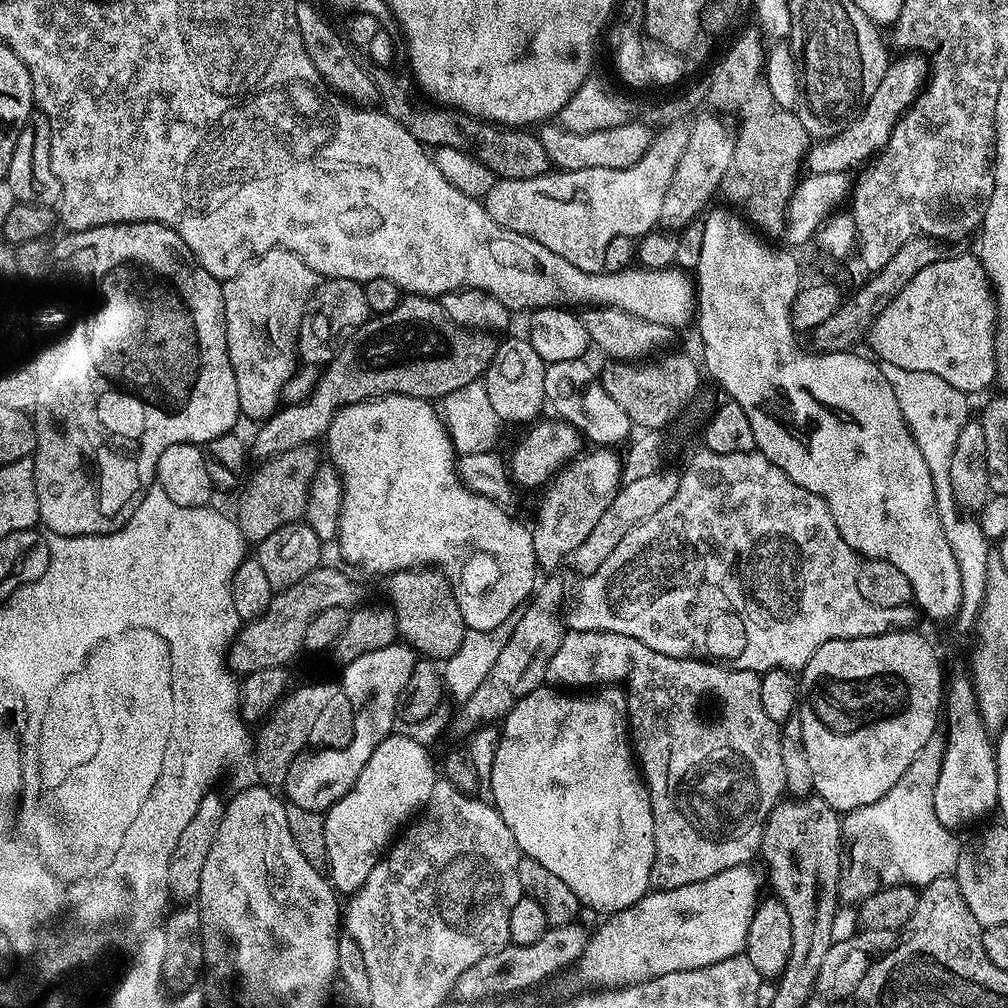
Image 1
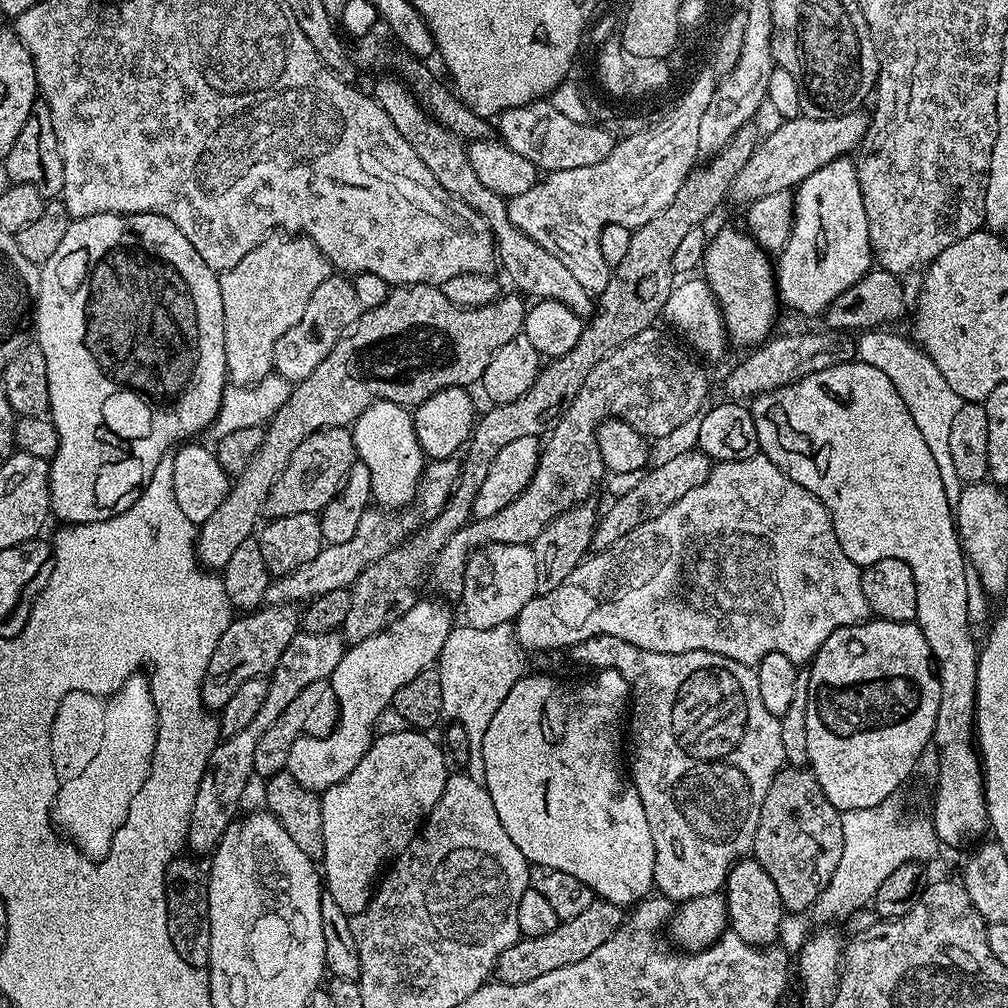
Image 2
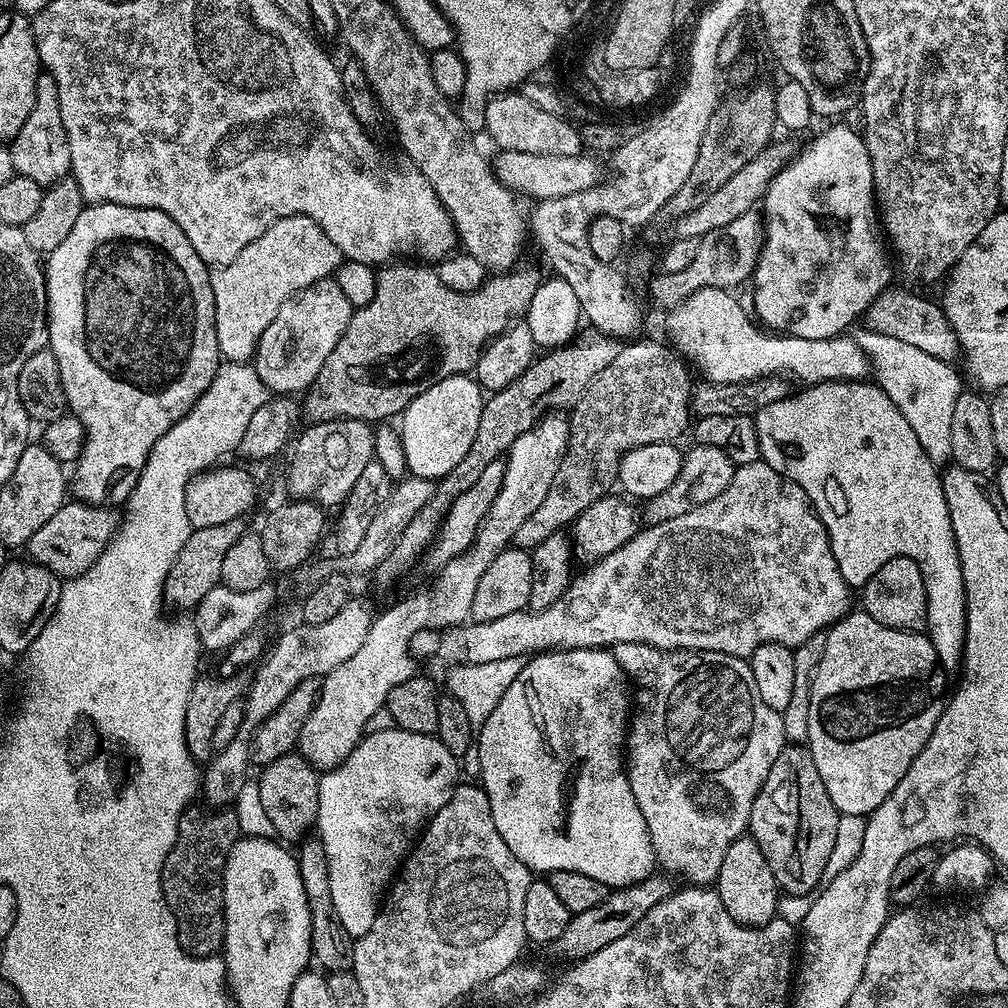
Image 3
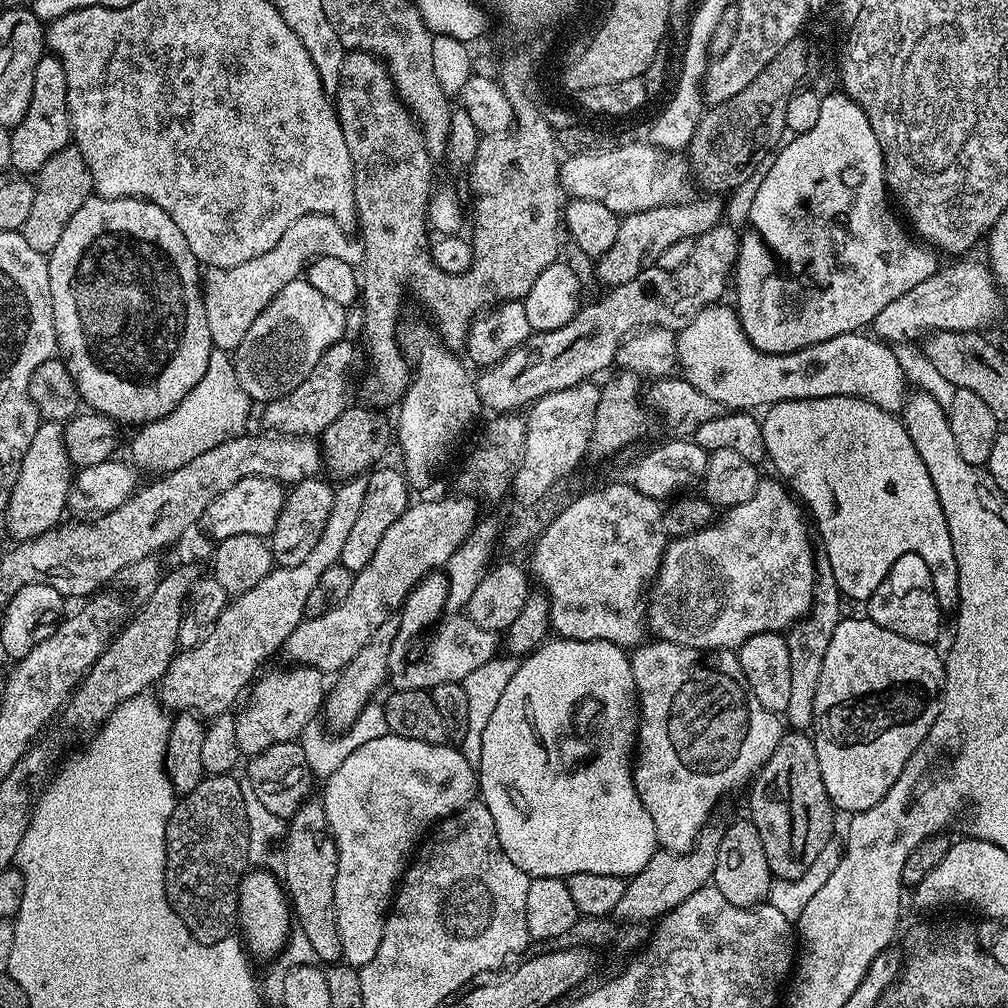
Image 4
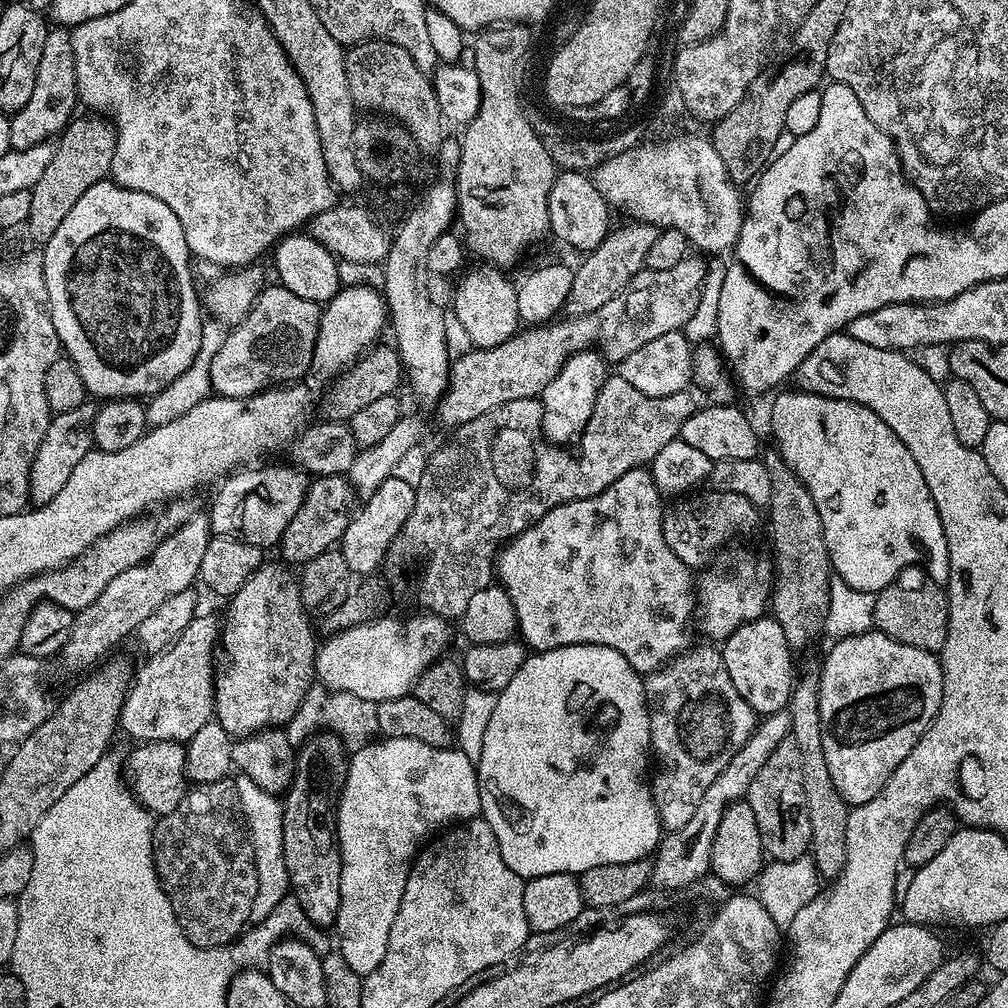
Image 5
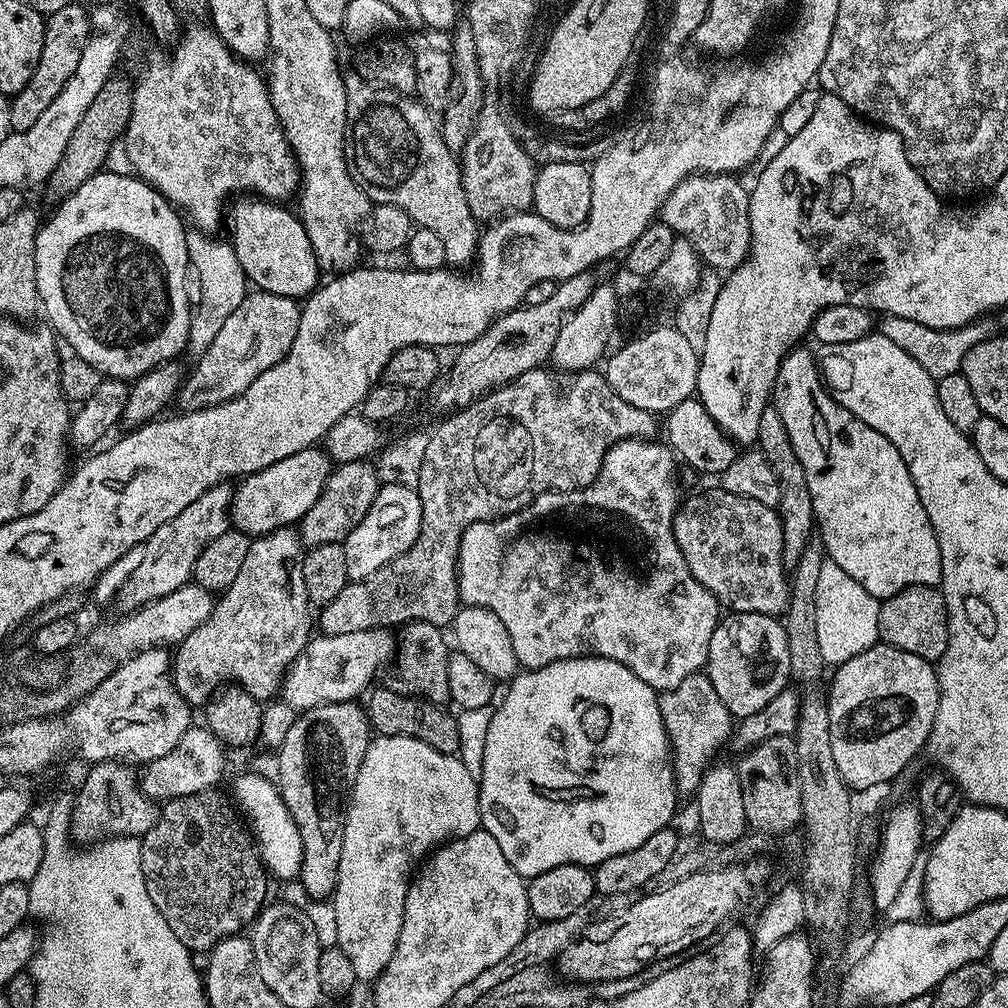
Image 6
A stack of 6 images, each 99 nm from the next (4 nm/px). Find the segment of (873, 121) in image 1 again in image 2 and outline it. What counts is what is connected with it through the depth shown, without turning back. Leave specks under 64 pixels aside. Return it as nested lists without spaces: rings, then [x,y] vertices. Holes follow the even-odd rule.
[[[847,112],[840,118],[810,118],[801,114],[792,120],[781,119],[780,125],[757,144],[750,162],[738,170],[738,178],[734,178],[728,191],[731,203],[747,206],[758,198],[766,198],[766,194],[795,190],[810,174],[852,154],[848,152],[855,153],[863,145],[870,127],[869,117],[862,113]]]

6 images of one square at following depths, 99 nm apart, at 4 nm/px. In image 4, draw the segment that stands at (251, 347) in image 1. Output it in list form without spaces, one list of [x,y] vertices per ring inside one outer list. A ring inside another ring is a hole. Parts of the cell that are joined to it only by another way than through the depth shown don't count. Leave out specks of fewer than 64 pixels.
[[[308,212],[304,216],[299,216],[295,222],[289,224],[288,228],[278,238],[278,242],[272,245],[266,254],[258,254],[250,258],[250,262],[241,262],[239,266],[230,266],[229,268],[208,268],[202,276],[202,291],[204,293],[204,309],[206,310],[206,326],[210,326],[210,338],[213,345],[220,350],[235,350],[246,338],[246,330],[250,330],[250,325],[254,323],[254,318],[266,310],[268,303],[290,282],[301,279],[306,265],[320,256],[329,256],[330,258],[342,258],[342,262],[353,266],[363,265],[364,246],[359,239],[356,240],[345,229],[340,227],[334,218],[330,218],[321,212]]]

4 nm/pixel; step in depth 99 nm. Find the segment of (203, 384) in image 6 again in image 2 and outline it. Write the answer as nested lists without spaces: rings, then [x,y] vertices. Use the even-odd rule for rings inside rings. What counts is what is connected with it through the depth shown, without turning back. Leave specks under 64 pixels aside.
[[[333,274],[314,290],[310,303],[302,313],[302,318],[278,338],[274,346],[272,366],[277,376],[284,376],[287,380],[299,382],[314,374],[314,366],[334,350],[334,346],[343,338],[360,317],[362,309],[358,302],[358,294],[354,294],[351,279],[344,274]]]

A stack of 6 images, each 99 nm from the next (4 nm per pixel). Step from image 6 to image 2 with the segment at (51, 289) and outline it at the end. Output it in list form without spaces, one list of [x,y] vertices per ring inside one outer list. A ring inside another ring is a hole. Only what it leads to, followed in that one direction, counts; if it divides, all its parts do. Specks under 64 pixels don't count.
[[[99,212],[81,220],[73,219],[58,250],[40,268],[40,292],[34,309],[34,340],[46,358],[48,412],[54,430],[58,430],[58,450],[48,465],[50,512],[65,525],[102,522],[132,508],[145,495],[150,478],[160,460],[181,442],[191,441],[200,431],[211,429],[220,412],[228,367],[224,349],[224,315],[220,277],[202,262],[202,254],[190,246],[190,238],[166,218],[153,212]]]

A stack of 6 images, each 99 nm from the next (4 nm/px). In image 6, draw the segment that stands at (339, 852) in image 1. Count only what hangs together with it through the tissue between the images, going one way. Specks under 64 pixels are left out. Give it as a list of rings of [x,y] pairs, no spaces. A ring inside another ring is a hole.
[[[377,735],[369,743],[346,805],[342,858],[338,862],[336,891],[330,897],[332,916],[336,919],[334,944],[350,958],[357,981],[375,982],[394,957],[408,886],[421,861],[440,845],[480,827],[480,785],[470,776],[459,755],[447,756],[409,736]]]

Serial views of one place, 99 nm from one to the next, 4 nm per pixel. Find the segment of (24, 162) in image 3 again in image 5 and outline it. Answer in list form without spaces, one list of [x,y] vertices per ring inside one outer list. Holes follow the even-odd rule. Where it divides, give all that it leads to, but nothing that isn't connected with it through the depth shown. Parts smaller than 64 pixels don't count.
[[[52,26],[46,34],[46,46],[42,46],[42,62],[38,62],[34,91],[30,93],[26,106],[22,106],[22,110],[11,113],[10,116],[12,148],[17,152],[25,152],[30,146],[51,141],[53,137],[63,132],[68,121],[73,119],[77,111],[75,108],[78,108],[78,97],[72,33],[67,27]]]

